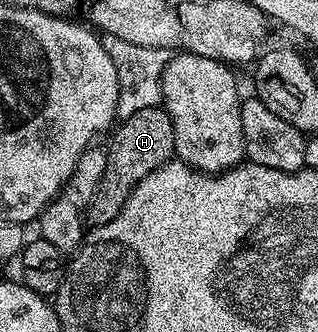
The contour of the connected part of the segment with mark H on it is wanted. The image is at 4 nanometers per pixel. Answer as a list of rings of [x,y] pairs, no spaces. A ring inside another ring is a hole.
[[[161,105],[141,109],[140,112],[123,118],[117,124],[113,135],[114,140],[111,141],[110,147],[108,146],[102,185],[98,188],[98,194],[94,196],[94,202],[88,212],[89,222],[94,225],[112,221],[112,217],[116,217],[120,209],[124,209],[126,199],[135,185],[144,181],[144,177],[148,177],[148,173],[152,173],[157,167],[171,162],[174,155],[172,121],[165,107]]]

